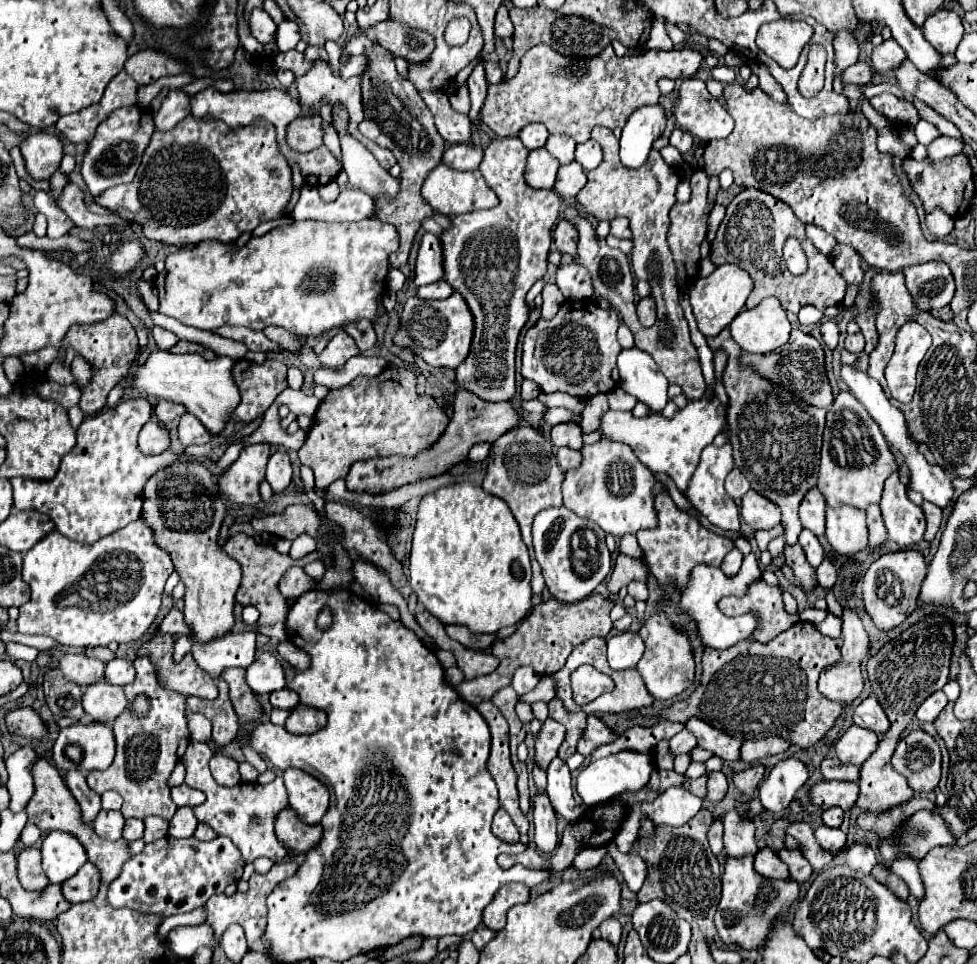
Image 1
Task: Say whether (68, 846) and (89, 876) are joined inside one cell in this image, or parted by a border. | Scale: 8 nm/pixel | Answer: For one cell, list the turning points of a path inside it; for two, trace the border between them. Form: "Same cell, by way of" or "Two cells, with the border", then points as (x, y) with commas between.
Two cells, with the border (61, 884), (68, 880), (68, 878), (75, 876), (76, 872), (88, 861)

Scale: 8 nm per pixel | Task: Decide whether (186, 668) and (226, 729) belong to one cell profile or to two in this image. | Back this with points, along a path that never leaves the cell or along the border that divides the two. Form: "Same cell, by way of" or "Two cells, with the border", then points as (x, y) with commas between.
Two cells, with the border (185, 697), (192, 695), (193, 697), (215, 700), (219, 694), (216, 680)

